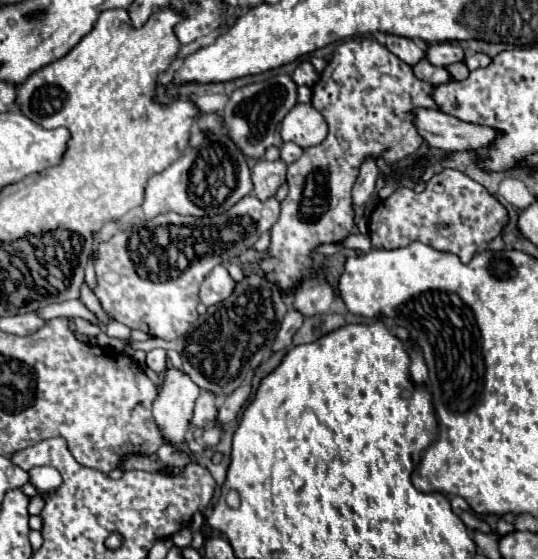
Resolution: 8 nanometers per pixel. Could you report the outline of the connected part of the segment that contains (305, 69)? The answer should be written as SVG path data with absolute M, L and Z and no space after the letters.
M303 61L303 63L295 69L295 73L293 73L291 77L293 77L293 81L295 81L297 85L307 85L307 87L313 87L319 75L317 75L315 67L313 67L309 61Z

